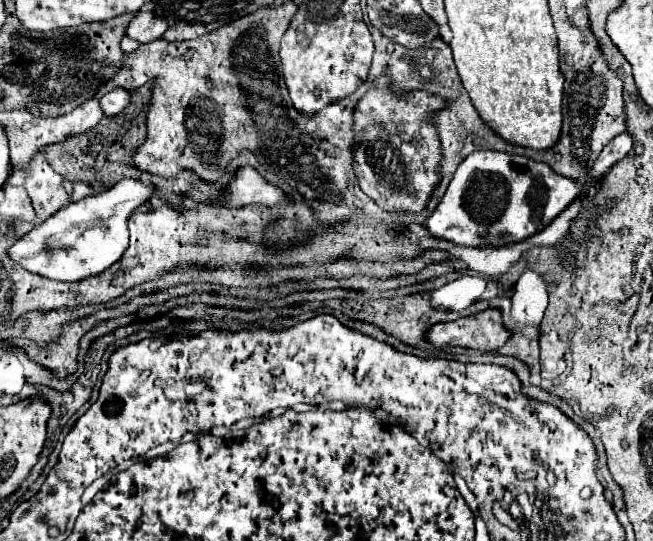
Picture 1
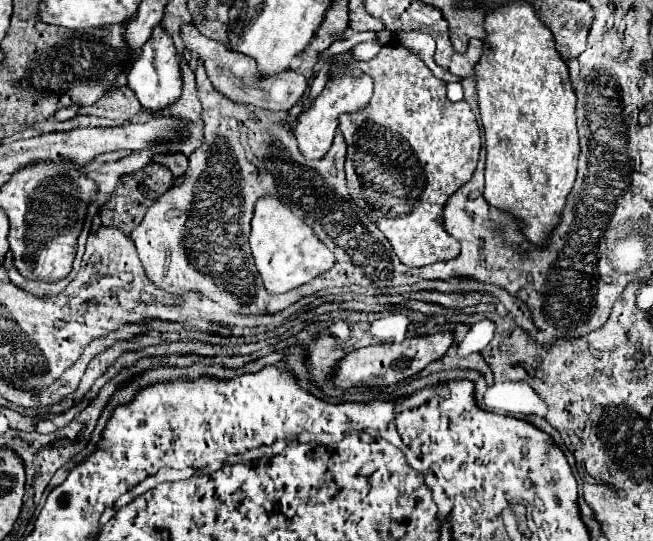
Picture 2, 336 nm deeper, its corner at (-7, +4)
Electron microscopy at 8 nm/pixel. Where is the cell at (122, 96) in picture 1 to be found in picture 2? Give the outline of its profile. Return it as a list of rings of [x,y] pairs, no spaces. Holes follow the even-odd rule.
[[[176,152],[176,154],[160,154],[160,156],[156,154],[154,160],[158,164],[164,164],[166,168],[170,168],[174,176],[182,176],[184,170],[186,170],[186,156],[182,152]]]

